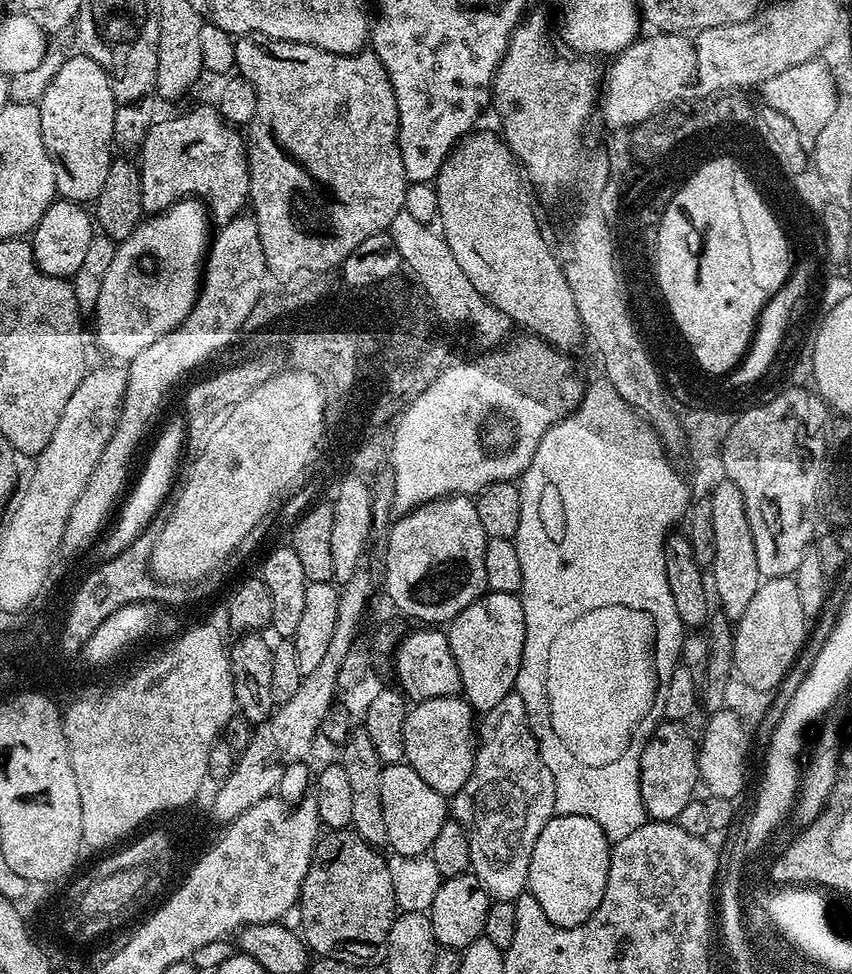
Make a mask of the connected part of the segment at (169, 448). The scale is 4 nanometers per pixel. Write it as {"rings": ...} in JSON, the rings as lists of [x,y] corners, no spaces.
{"rings":[[[176,410],[170,413],[166,422],[157,436],[139,474],[136,482],[133,481],[119,512],[117,513],[116,524],[111,525],[111,528],[98,539],[94,540],[91,546],[87,549],[88,558],[91,565],[104,564],[106,561],[113,560],[114,557],[120,556],[128,547],[139,538],[141,533],[147,529],[148,525],[157,517],[157,512],[169,494],[176,474],[180,468],[182,460],[182,452],[186,450],[187,445],[188,424],[187,417],[183,411]]]}

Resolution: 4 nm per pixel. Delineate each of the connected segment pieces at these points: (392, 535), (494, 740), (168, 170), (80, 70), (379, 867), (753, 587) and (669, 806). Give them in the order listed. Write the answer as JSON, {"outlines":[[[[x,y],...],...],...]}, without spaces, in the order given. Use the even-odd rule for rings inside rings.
{"outlines":[[[[443,496],[440,500],[432,500],[428,504],[423,504],[421,508],[414,508],[410,512],[403,513],[399,519],[400,521],[388,532],[388,553],[384,556],[384,580],[388,586],[388,596],[398,611],[405,612],[406,615],[420,620],[416,622],[423,622],[428,626],[447,625],[459,612],[466,610],[466,606],[470,606],[486,591],[486,546],[490,537],[482,530],[476,501],[471,496]]],[[[513,694],[502,698],[502,702],[494,706],[494,710],[483,713],[478,724],[474,770],[466,786],[462,786],[462,790],[458,790],[458,794],[451,797],[450,812],[468,831],[471,871],[482,882],[482,886],[486,886],[488,895],[493,900],[515,902],[528,886],[534,842],[538,842],[542,826],[546,826],[546,822],[550,822],[556,812],[554,774],[550,774],[550,766],[546,766],[542,758],[536,735],[532,733],[528,721],[526,702],[522,702],[520,696]]],[[[215,107],[192,108],[173,120],[157,119],[138,149],[141,206],[148,214],[163,212],[176,201],[195,198],[203,202],[217,225],[228,224],[249,203],[250,170],[246,136],[229,124]]],[[[83,54],[69,55],[58,74],[54,75],[52,84],[46,86],[38,107],[42,114],[42,134],[46,142],[46,150],[56,162],[56,191],[63,199],[77,202],[95,201],[102,184],[106,179],[107,171],[114,159],[114,110],[116,99],[112,93],[112,83],[107,74],[90,57]]],[[[332,830],[316,845],[316,855],[302,884],[300,891],[299,931],[305,944],[317,957],[333,955],[338,943],[360,942],[368,946],[385,945],[398,915],[394,898],[394,882],[389,861],[384,861],[385,853],[365,842],[355,830]]],[[[727,478],[717,479],[716,482],[712,493],[707,497],[714,522],[710,588],[715,599],[717,596],[724,607],[721,608],[722,615],[735,622],[742,618],[742,614],[746,614],[746,606],[750,606],[750,598],[758,594],[762,577],[758,570],[758,554],[754,554],[754,534],[750,534],[750,518],[746,518],[746,502],[742,498],[742,490],[738,490],[738,486],[734,486],[734,482]]],[[[665,719],[656,725],[652,737],[646,742],[640,759],[640,793],[647,819],[679,821],[682,810],[697,795],[698,740],[687,723]]]]}

